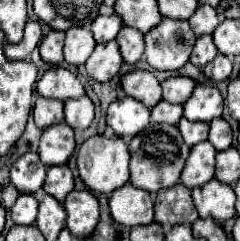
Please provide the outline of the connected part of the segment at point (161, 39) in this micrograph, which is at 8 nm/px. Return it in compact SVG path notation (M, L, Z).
M163 18L159 26L151 28L145 34L145 58L155 70L179 70L187 64L195 44L195 34L189 28L187 20L169 20Z

